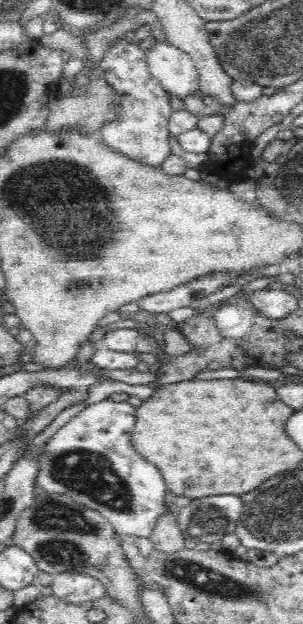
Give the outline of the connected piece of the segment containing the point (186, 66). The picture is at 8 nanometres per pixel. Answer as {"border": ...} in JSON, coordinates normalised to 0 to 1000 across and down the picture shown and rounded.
{"border":[[[561,67],[518,69],[479,85],[495,120],[554,152],[594,159],[653,149],[660,128],[653,112],[627,87]]]}

